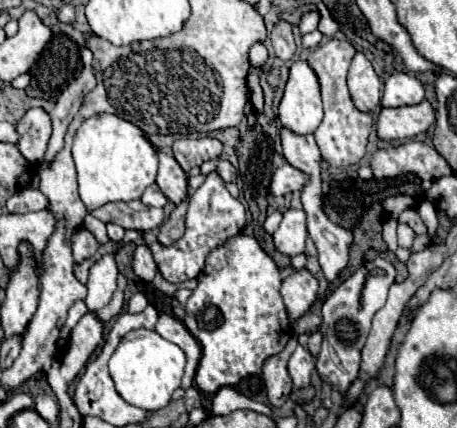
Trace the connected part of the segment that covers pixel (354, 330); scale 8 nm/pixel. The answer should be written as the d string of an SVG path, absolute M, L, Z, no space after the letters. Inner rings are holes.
M375 258L373 262L363 264L363 268L359 268L357 272L353 272L337 290L333 300L327 302L325 310L323 310L323 336L325 336L325 348L321 350L321 354L317 356L317 372L321 376L321 380L329 382L331 386L335 386L337 390L345 392L351 382L357 378L359 372L359 360L361 360L361 348L367 340L369 328L361 328L359 326L359 312L361 312L361 290L363 284L367 280L367 276L371 274L371 270L375 268L383 268L387 274L395 274L395 268L385 262L383 258Z

